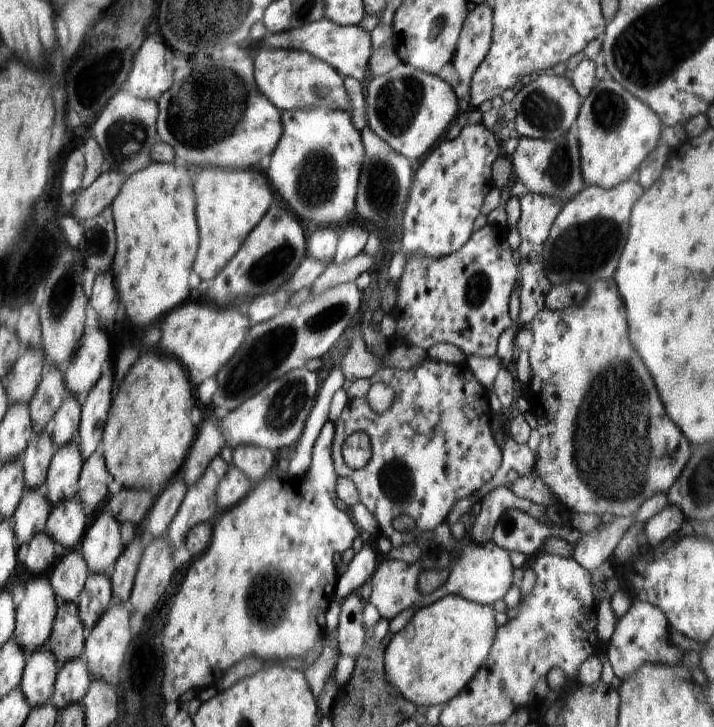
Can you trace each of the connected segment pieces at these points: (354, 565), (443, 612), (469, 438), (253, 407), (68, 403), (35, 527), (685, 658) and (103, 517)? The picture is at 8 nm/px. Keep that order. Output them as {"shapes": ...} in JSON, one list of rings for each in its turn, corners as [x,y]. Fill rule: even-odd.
{"shapes":[[[[362,547],[360,552],[356,552],[348,564],[347,570],[340,575],[336,598],[348,598],[350,594],[358,592],[368,579],[372,578],[376,572],[376,554],[374,551]]],[[[450,594],[433,602],[428,607],[418,610],[410,621],[391,637],[385,648],[384,672],[386,688],[394,691],[404,700],[409,700],[416,706],[428,707],[432,704],[446,704],[456,694],[470,684],[478,668],[482,666],[491,653],[492,642],[496,638],[496,622],[490,605],[472,602],[462,596]]],[[[426,358],[416,368],[408,370],[380,368],[369,379],[371,384],[384,382],[392,387],[394,402],[386,412],[376,414],[372,412],[366,396],[348,399],[340,417],[334,422],[332,458],[336,474],[354,482],[358,489],[359,502],[376,518],[378,534],[385,535],[391,546],[398,548],[412,542],[420,532],[444,524],[444,518],[448,516],[458,498],[461,500],[471,496],[490,478],[494,478],[502,462],[502,452],[492,434],[492,410],[482,394],[484,390],[465,362],[451,364]],[[355,432],[367,434],[372,448],[370,462],[359,469],[350,468],[342,458],[344,441]],[[398,516],[410,516],[414,520],[414,528],[406,532],[396,530],[392,522]]],[[[302,367],[286,372],[284,376],[266,385],[256,396],[242,402],[238,409],[220,413],[218,424],[224,436],[225,446],[234,450],[246,444],[266,448],[273,453],[277,453],[278,448],[292,446],[302,435],[300,434],[302,426],[316,400],[316,390],[318,390],[318,376],[310,372],[310,368]]],[[[69,394],[58,410],[52,427],[54,442],[58,446],[72,444],[79,439],[83,421],[83,404],[76,394]]],[[[28,489],[18,512],[16,512],[16,536],[22,546],[28,542],[30,546],[36,536],[47,530],[48,520],[52,516],[52,504],[48,500],[46,489]]],[[[634,599],[628,612],[618,619],[614,634],[606,645],[607,656],[613,668],[615,676],[628,682],[628,678],[644,664],[658,664],[658,666],[672,666],[674,662],[688,662],[688,666],[694,664],[695,658],[680,650],[676,650],[668,636],[670,636],[670,624],[662,614],[660,608],[643,599]]],[[[107,508],[98,515],[96,522],[90,525],[79,549],[88,560],[92,573],[112,576],[116,572],[118,561],[126,546],[120,530],[121,523]]]]}

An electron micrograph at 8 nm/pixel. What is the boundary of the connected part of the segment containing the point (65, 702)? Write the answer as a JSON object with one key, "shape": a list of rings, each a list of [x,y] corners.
{"shape":[[[86,657],[68,662],[67,665],[62,664],[52,704],[58,710],[64,710],[72,704],[84,704],[84,699],[92,686],[92,679],[92,671]]]}

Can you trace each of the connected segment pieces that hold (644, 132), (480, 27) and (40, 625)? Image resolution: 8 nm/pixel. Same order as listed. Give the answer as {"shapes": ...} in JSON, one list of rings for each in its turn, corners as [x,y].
{"shapes":[[[[606,72],[583,99],[582,108],[575,119],[579,150],[582,158],[584,184],[612,189],[619,186],[640,166],[642,160],[658,145],[660,120],[655,112],[630,91],[622,88]]],[[[491,2],[481,3],[468,12],[455,49],[452,65],[458,80],[470,83],[491,48],[493,36],[493,10]]],[[[49,575],[32,577],[24,604],[18,608],[15,639],[27,655],[50,645],[61,600]]]]}

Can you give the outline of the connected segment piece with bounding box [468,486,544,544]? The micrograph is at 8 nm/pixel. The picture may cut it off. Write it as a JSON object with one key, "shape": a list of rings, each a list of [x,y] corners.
{"shape":[[[497,486],[488,492],[481,500],[481,510],[477,516],[468,520],[468,532],[474,544],[486,544],[492,542],[494,526],[498,524],[500,516],[510,510],[518,508],[522,512],[534,517],[537,521],[544,522],[542,504],[534,504],[530,500],[522,500],[512,494],[512,490],[506,486]]]}

